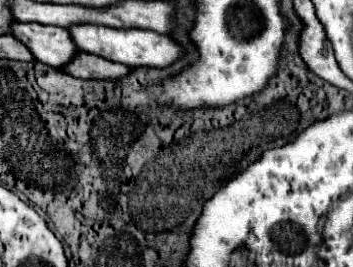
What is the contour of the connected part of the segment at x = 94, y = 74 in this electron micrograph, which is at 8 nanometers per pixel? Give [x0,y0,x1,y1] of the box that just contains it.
[61,51,129,79]

